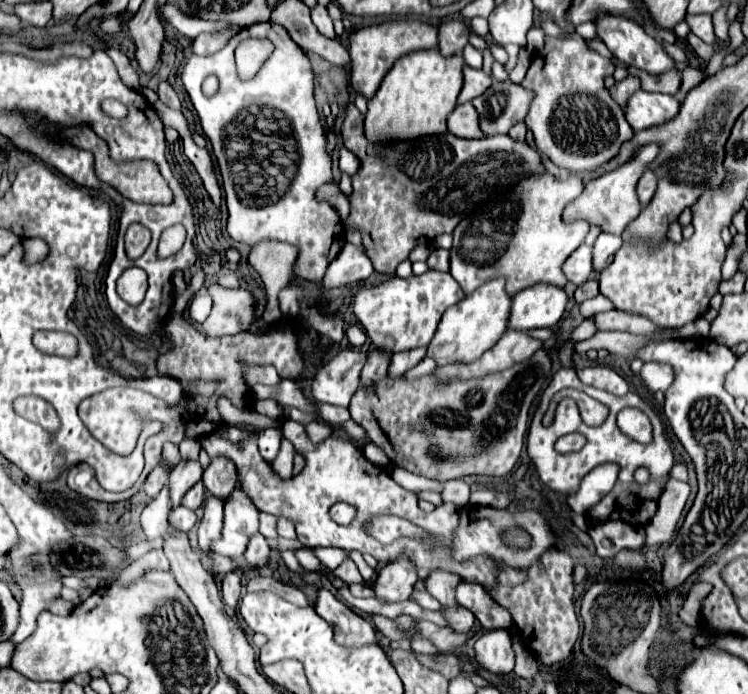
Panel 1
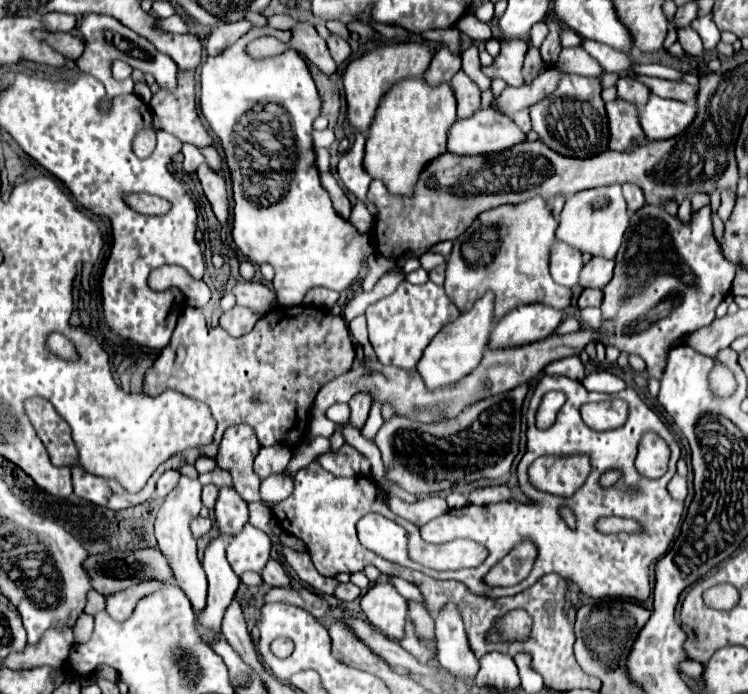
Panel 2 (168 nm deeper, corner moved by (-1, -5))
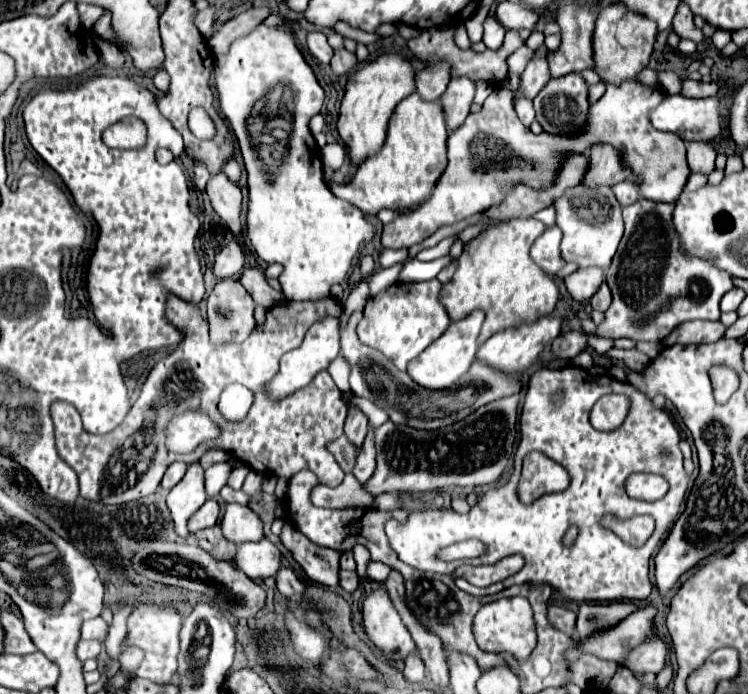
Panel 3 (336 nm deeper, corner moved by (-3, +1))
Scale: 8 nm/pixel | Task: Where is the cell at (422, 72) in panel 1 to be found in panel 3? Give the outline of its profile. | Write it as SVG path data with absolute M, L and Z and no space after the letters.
M414 92L392 112L384 146L358 166L352 182L332 183L331 191L338 198L358 206L364 214L378 214L380 208L396 210L422 204L432 194L436 180L446 168L446 138L446 114L440 100L426 102Z

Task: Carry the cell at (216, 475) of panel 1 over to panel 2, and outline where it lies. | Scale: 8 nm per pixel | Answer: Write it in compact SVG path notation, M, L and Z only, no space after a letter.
M220 488L214 514L216 514L216 524L220 532L226 536L234 536L248 522L248 504L238 496L236 490Z

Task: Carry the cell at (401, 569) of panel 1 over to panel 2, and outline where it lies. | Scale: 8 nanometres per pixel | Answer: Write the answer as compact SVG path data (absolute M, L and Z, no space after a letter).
M376 584L362 596L362 612L368 622L392 640L404 638L406 626L406 598L392 588L392 584Z

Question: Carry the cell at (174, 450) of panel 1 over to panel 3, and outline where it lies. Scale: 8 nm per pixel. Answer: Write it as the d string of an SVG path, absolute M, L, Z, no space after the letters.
M220 462L220 464L212 464L210 468L206 468L204 472L205 491L208 497L214 497L220 488L226 484L228 474L232 471L232 466L228 462Z

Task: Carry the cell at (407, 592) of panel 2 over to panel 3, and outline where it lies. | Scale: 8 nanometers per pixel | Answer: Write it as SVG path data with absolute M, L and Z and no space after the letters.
M370 562L368 564L368 578L374 578L376 582L384 584L388 580L388 574L390 574L390 566L386 564L380 564L380 562Z

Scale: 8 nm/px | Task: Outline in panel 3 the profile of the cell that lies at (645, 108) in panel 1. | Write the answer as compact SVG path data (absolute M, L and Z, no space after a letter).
M666 96L654 110L650 122L662 132L672 132L682 140L712 140L722 132L720 100L690 100L684 96Z

